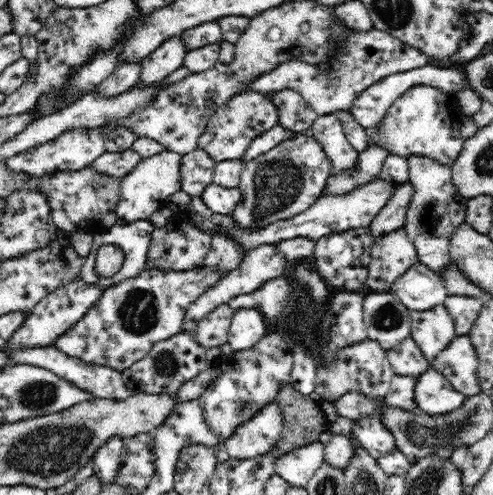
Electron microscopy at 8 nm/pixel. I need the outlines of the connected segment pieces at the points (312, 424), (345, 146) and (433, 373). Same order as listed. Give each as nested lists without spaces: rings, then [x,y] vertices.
[[[290,384],[278,392],[275,401],[284,419],[282,434],[271,450],[276,458],[294,448],[317,442],[318,436],[329,430],[318,402],[309,395],[297,392]]]
[[[335,113],[320,115],[310,130],[312,137],[328,155],[335,173],[350,171],[357,164],[356,158],[359,154],[349,145],[338,115]]]
[[[432,366],[417,378],[412,392],[416,408],[429,415],[446,414],[460,408],[467,396],[457,392],[444,375]]]

